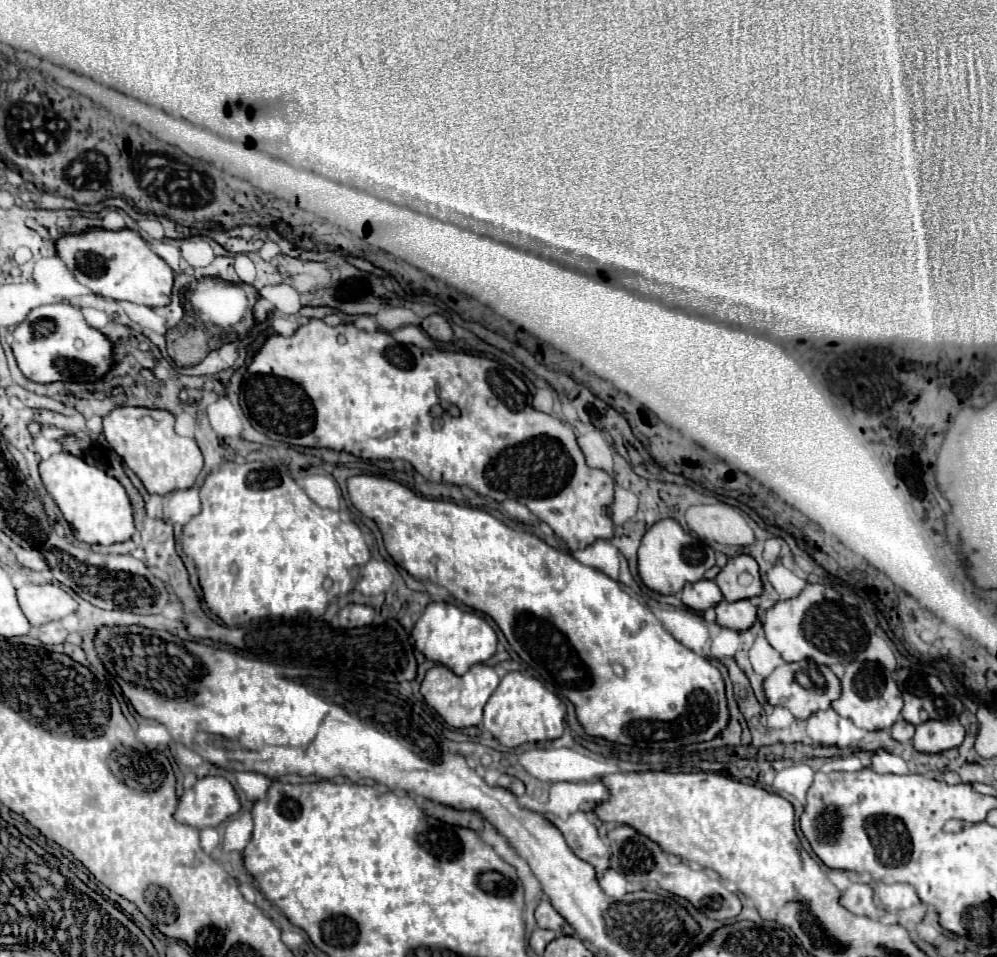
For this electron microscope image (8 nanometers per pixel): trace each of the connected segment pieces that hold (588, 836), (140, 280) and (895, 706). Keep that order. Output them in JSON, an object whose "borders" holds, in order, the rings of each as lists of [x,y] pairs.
{"borders":[[[[575,812],[567,820],[557,816],[549,816],[551,822],[561,830],[569,848],[585,862],[593,864],[597,870],[597,878],[603,878],[605,870],[609,868],[609,846],[599,838],[595,824],[589,820],[585,812]]],[[[93,228],[85,234],[67,234],[57,242],[59,258],[69,266],[75,278],[105,298],[127,300],[133,304],[143,304],[151,308],[167,306],[171,302],[173,290],[173,270],[171,266],[157,256],[149,244],[133,230],[99,230]]],[[[851,662],[845,666],[845,676],[841,678],[843,694],[839,700],[833,702],[833,710],[853,720],[863,730],[889,730],[903,708],[901,692],[891,678],[891,674],[877,662]]]]}

